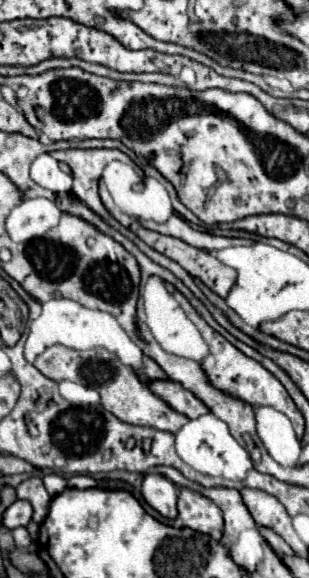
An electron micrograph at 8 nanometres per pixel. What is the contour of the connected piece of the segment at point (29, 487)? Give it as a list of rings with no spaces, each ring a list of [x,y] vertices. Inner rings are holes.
[[[30,476],[22,484],[16,486],[16,496],[22,500],[28,500],[34,508],[34,522],[42,522],[48,514],[48,504],[50,504],[50,494],[42,482],[40,476]]]

